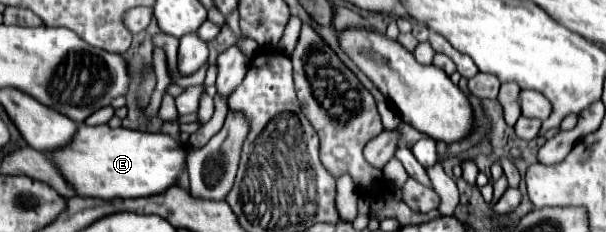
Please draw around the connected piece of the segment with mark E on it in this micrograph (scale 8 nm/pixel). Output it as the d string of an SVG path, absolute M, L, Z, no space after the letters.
M85 123L79 125L77 139L73 139L73 147L69 151L51 153L57 163L61 163L61 171L73 179L73 187L81 191L85 197L101 197L101 199L123 199L123 197L149 197L165 193L175 187L187 169L187 149L181 149L181 141L167 133L143 133L133 129L111 129L109 125L89 127Z

